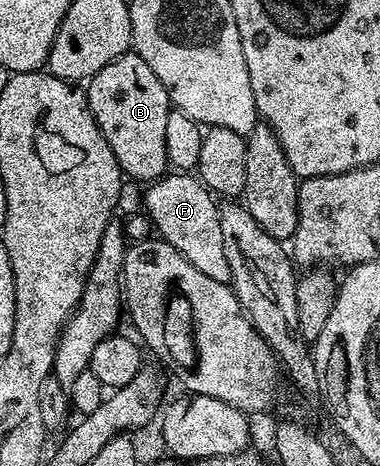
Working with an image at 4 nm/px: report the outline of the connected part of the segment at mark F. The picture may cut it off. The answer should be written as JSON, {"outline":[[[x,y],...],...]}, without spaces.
{"outline":[[[167,174],[147,188],[150,189],[146,192],[146,212],[158,231],[155,233],[180,250],[180,254],[200,270],[200,274],[208,274],[208,278],[216,278],[216,282],[221,284],[230,284],[230,268],[220,230],[220,204],[210,189],[194,174]]]}

